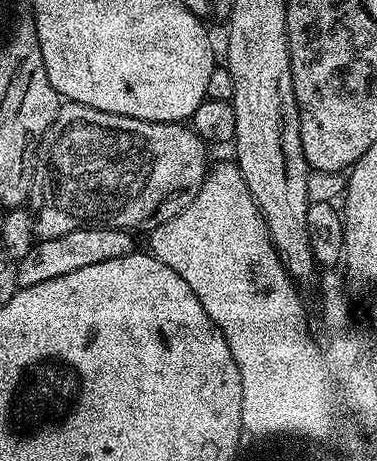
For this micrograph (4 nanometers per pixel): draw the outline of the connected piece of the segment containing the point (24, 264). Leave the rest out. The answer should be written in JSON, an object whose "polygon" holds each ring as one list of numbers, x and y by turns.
{"polygon":[[88,226,76,229,75,232,65,233,63,236,40,239,33,244,25,256,16,261,18,289,55,279,56,276,66,275,76,268,85,268,90,264,99,264,105,260,132,254,137,248,133,237,134,235,126,230,116,230,106,226]]}

